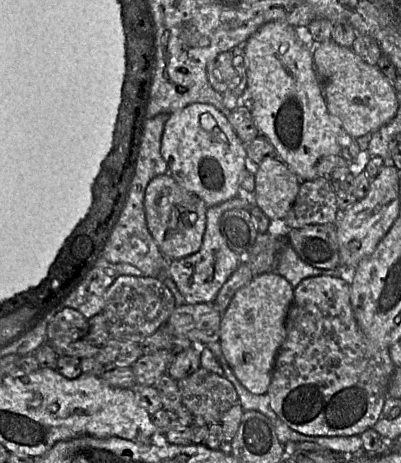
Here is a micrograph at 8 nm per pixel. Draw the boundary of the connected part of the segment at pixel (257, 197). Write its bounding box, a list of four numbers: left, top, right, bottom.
[246,158,300,223]

